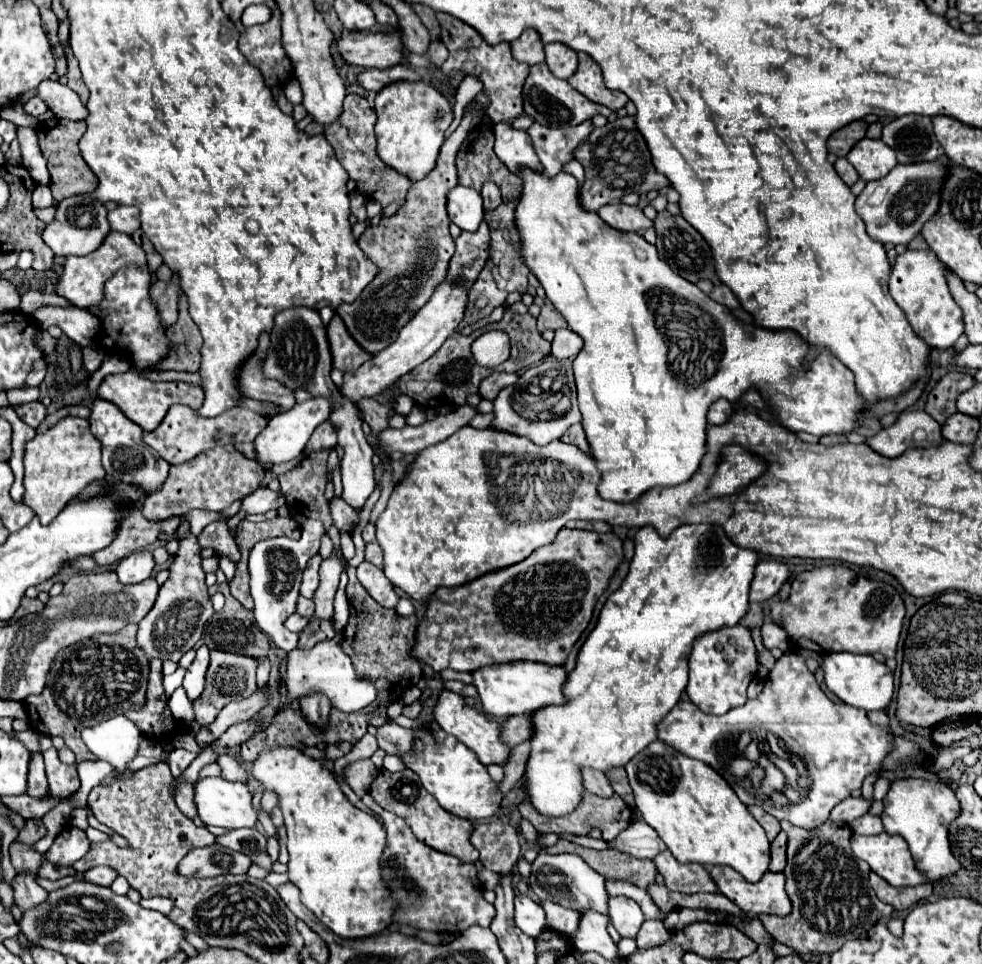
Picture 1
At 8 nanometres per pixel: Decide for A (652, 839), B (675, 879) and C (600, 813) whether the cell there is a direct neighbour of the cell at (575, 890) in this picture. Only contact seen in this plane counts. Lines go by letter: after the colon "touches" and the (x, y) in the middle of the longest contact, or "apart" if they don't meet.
A: apart
B: apart
C: apart

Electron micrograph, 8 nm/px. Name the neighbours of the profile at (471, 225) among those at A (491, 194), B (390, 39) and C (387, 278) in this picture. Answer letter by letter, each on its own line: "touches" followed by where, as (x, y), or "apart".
A: touches (482, 201)
B: apart
C: touches (446, 203)

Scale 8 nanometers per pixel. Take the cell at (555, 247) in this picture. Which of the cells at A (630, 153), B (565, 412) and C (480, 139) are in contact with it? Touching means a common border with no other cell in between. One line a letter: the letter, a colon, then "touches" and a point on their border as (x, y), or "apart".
A: touches (580, 201)
B: touches (576, 391)
C: touches (521, 185)

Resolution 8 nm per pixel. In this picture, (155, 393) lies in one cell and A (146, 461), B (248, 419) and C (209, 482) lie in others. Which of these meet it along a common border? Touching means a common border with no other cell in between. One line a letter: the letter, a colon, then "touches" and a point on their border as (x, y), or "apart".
A: touches (121, 411)
B: touches (168, 409)
C: apart

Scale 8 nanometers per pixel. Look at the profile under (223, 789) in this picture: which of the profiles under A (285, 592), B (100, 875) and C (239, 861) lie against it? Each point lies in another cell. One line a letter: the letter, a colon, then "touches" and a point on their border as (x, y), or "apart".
A: apart
B: apart
C: apart

